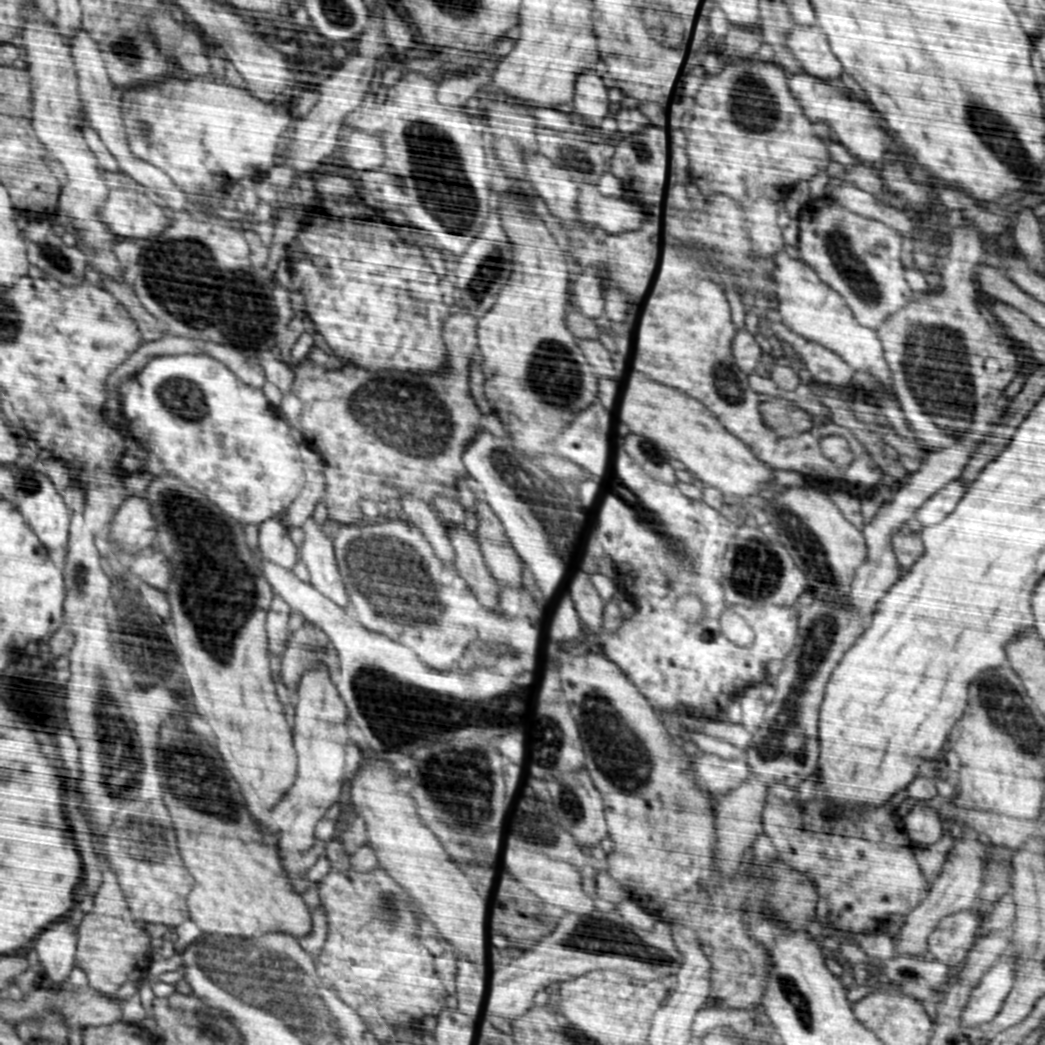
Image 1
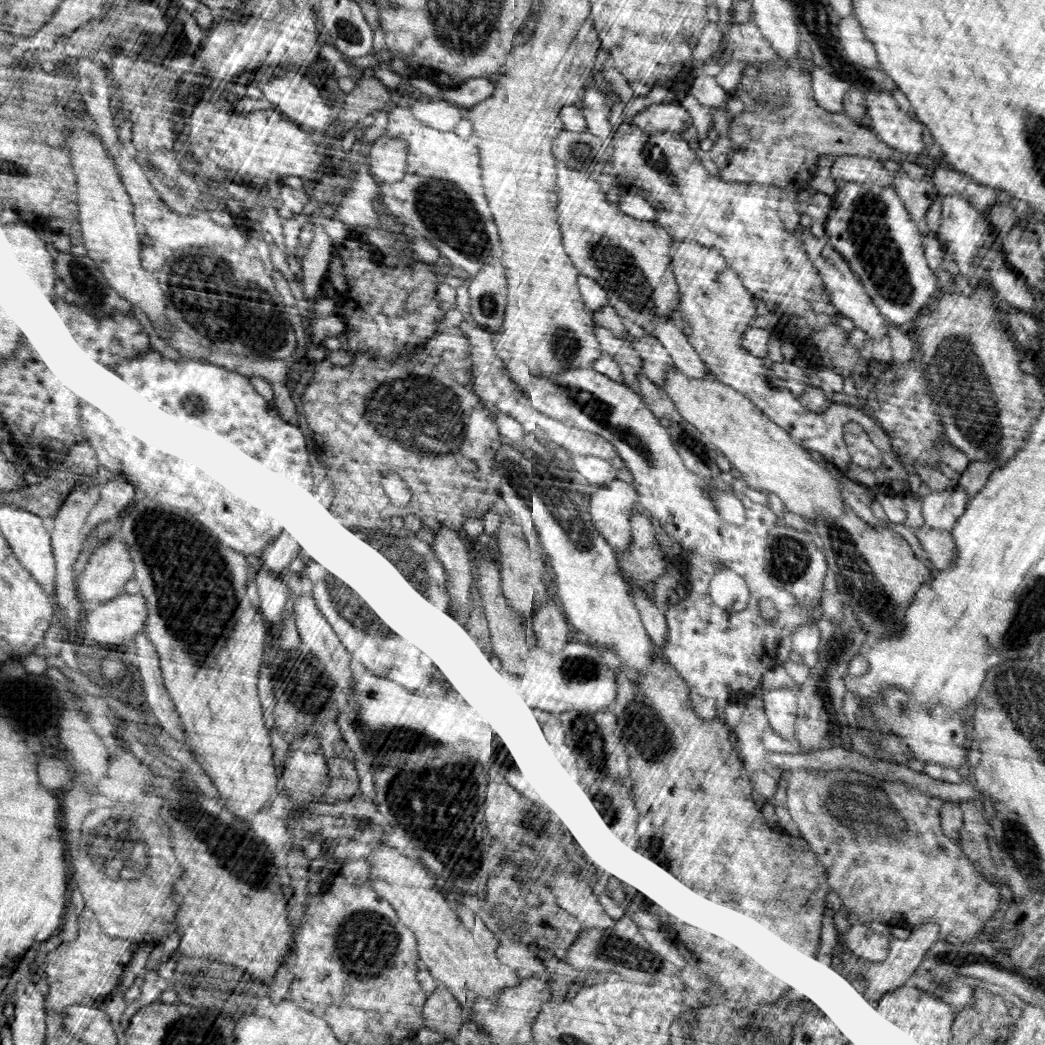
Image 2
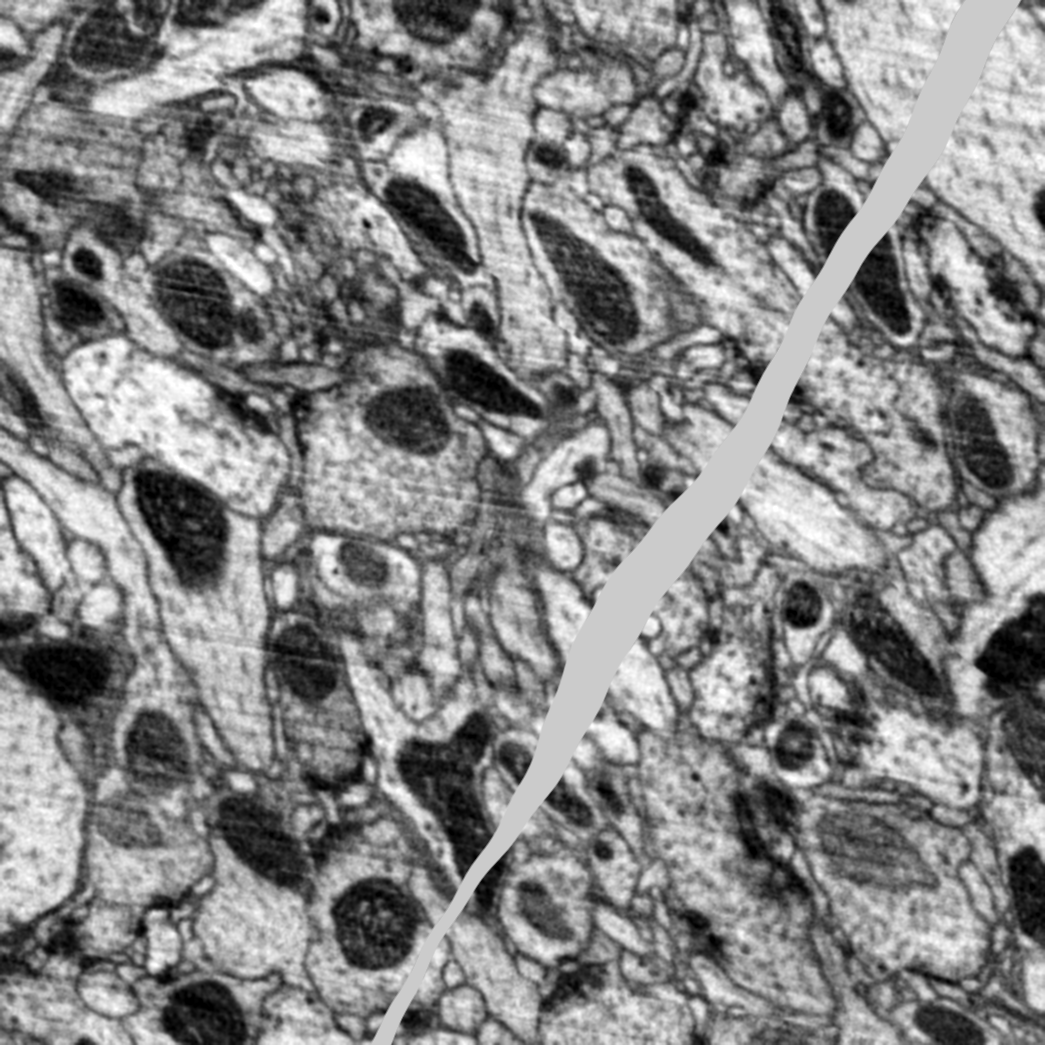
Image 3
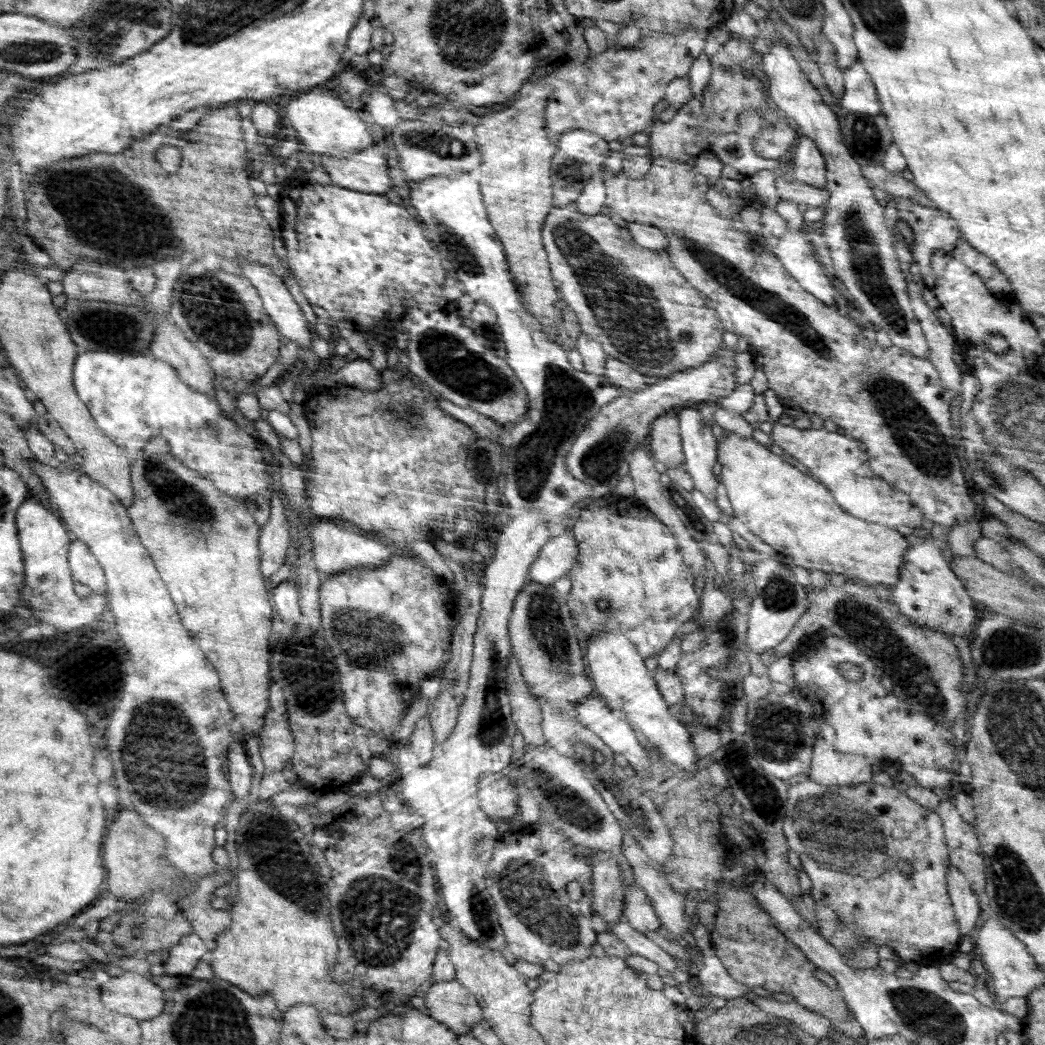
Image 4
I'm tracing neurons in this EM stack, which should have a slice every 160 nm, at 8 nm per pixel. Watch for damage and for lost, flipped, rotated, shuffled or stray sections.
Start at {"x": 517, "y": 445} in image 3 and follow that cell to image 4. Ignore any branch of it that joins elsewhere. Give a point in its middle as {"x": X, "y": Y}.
{"x": 485, "y": 427}

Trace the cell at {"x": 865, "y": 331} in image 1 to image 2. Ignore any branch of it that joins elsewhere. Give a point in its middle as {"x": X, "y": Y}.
{"x": 846, "y": 293}

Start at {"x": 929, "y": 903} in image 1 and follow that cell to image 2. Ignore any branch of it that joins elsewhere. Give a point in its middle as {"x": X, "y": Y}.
{"x": 905, "y": 957}

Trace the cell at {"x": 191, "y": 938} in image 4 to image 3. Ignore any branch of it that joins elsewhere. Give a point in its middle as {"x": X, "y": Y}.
{"x": 164, "y": 944}

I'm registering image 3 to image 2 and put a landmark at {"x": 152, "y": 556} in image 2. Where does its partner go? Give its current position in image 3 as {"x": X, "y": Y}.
{"x": 156, "y": 527}

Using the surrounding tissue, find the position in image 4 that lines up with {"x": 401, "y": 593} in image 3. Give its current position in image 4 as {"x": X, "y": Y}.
{"x": 409, "y": 597}

